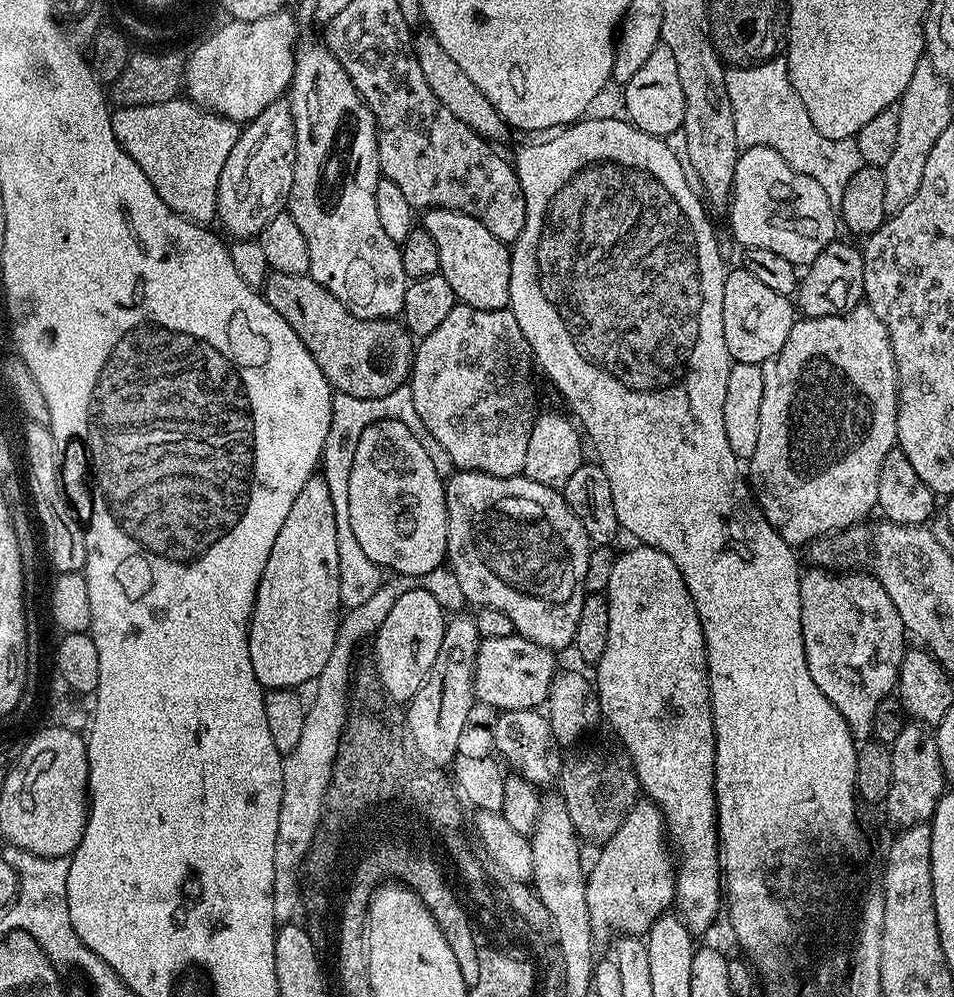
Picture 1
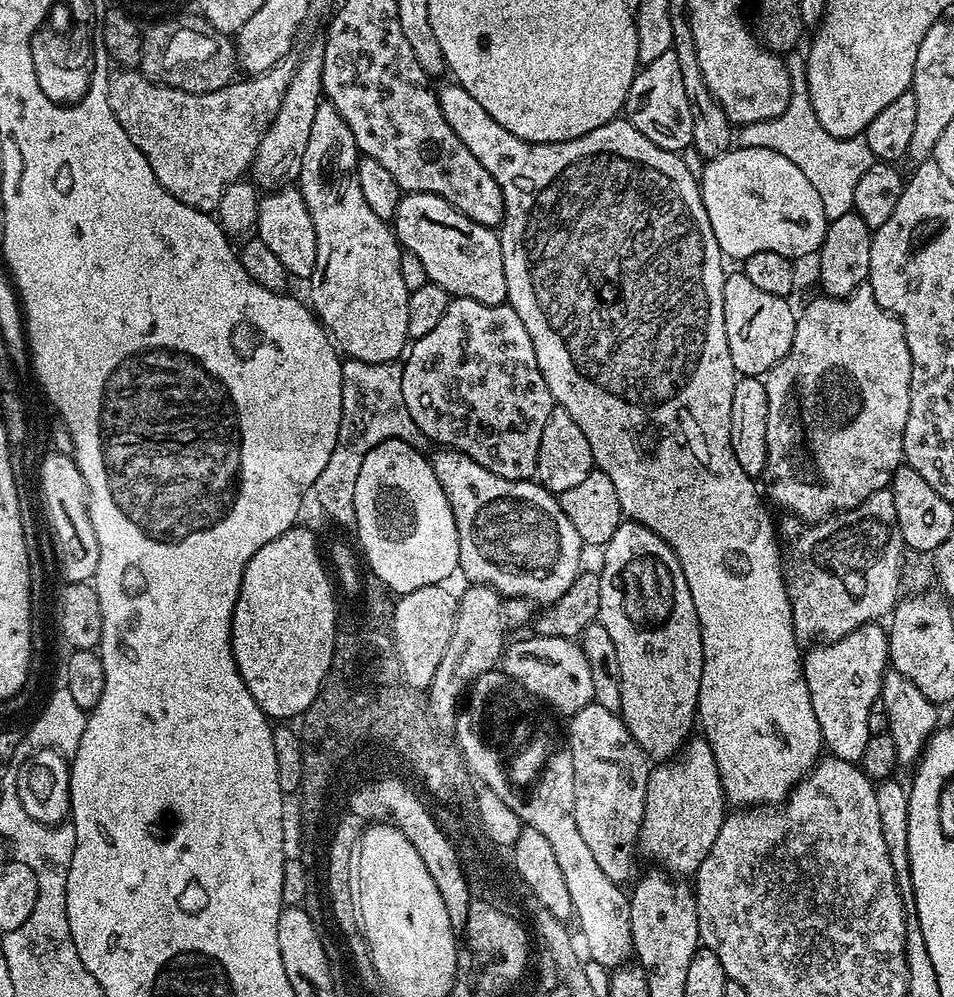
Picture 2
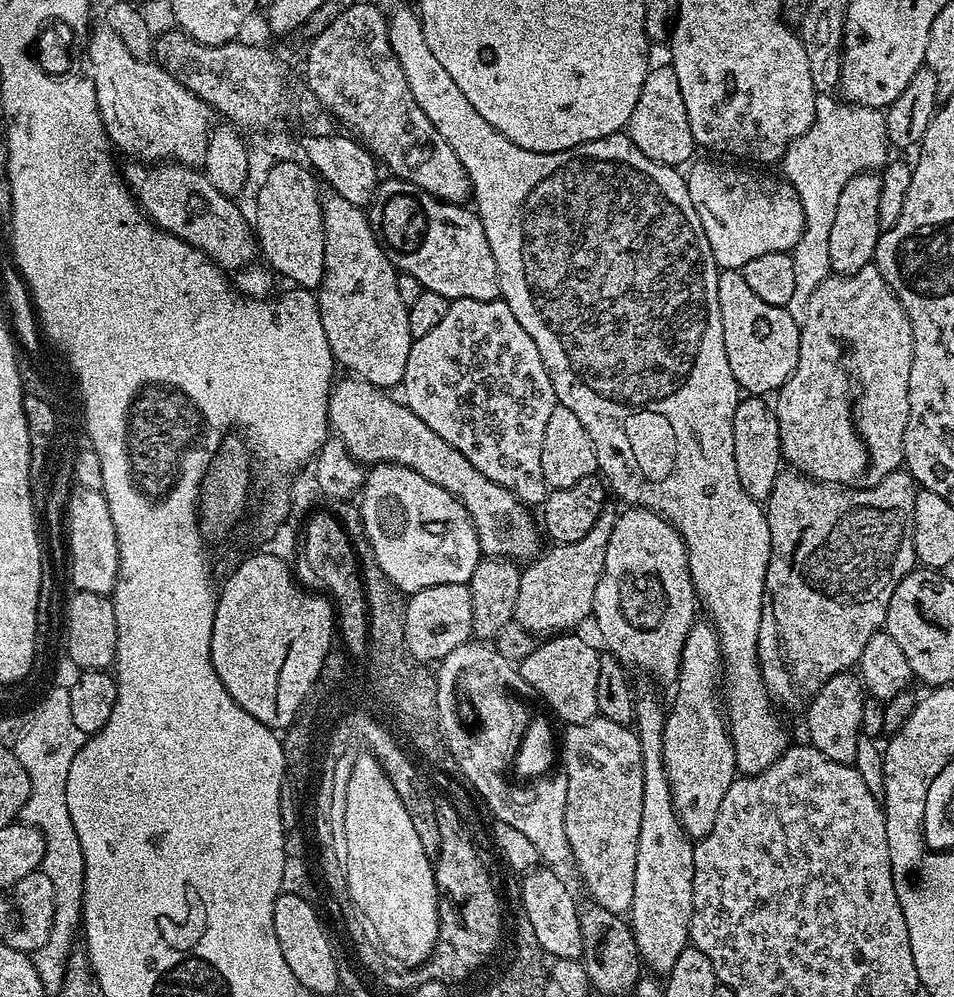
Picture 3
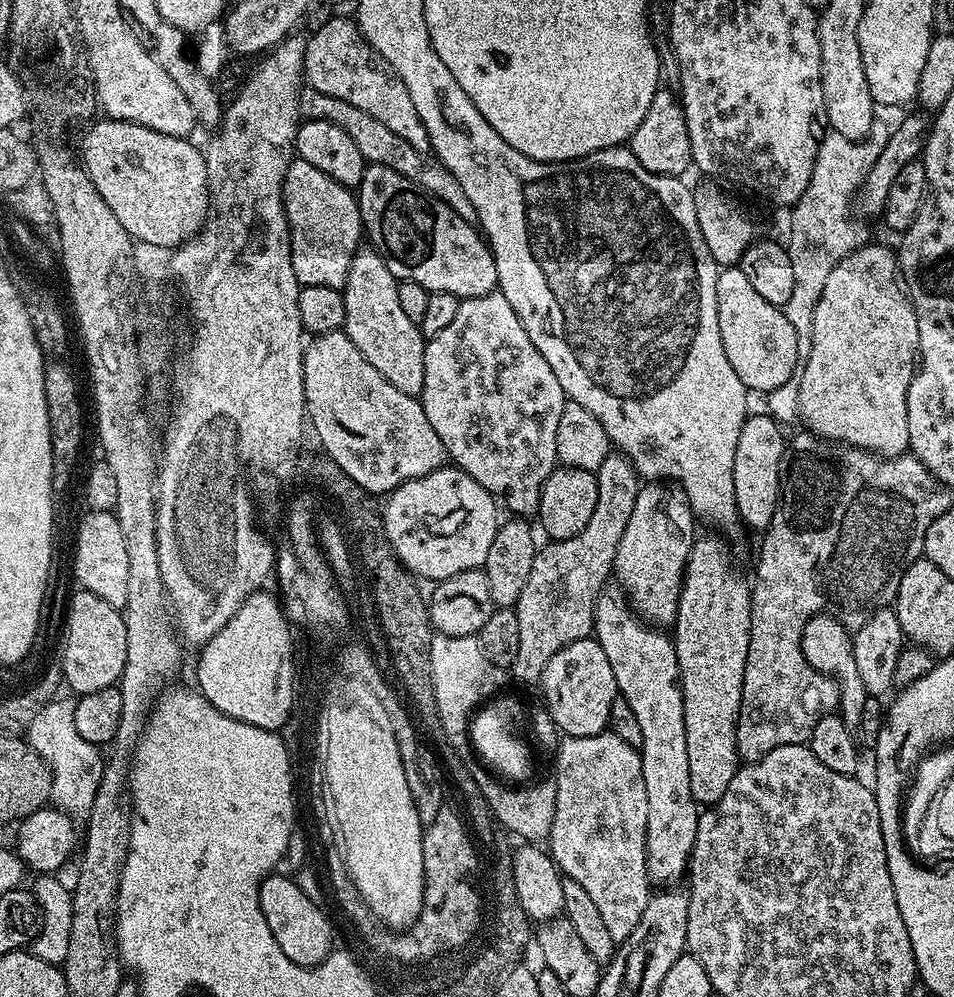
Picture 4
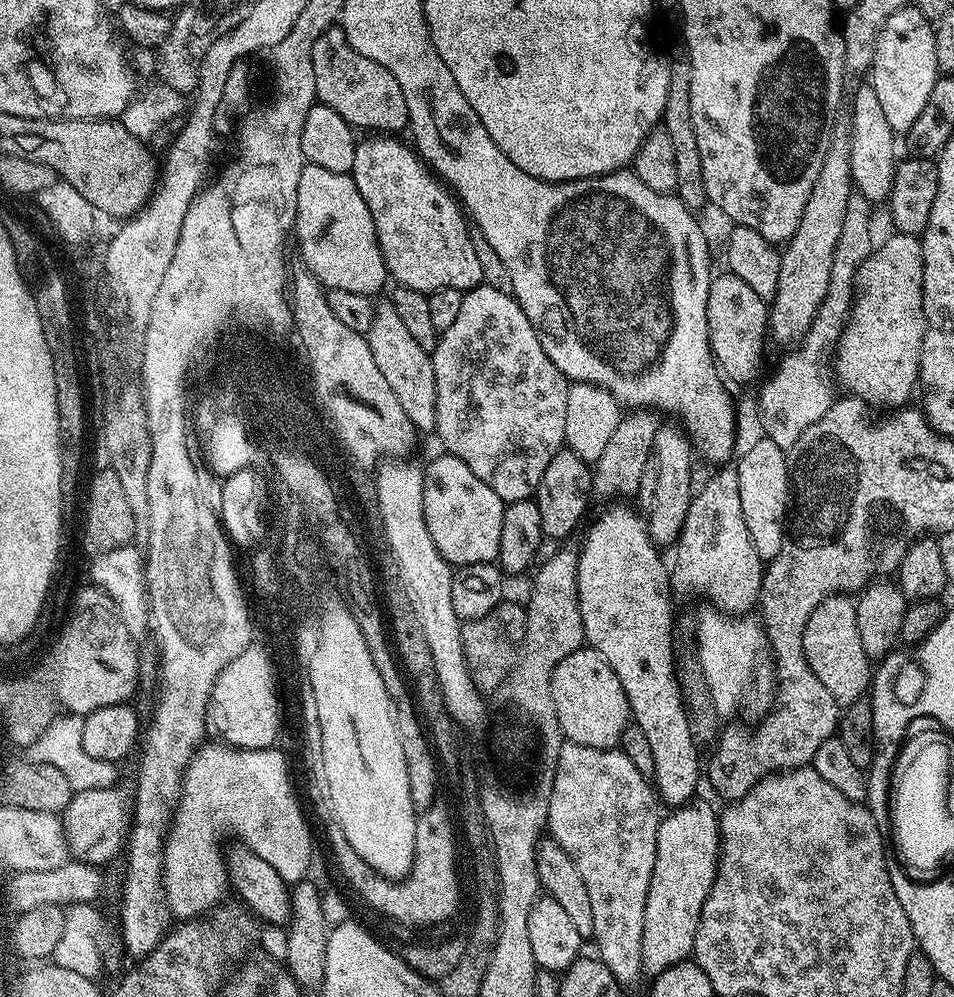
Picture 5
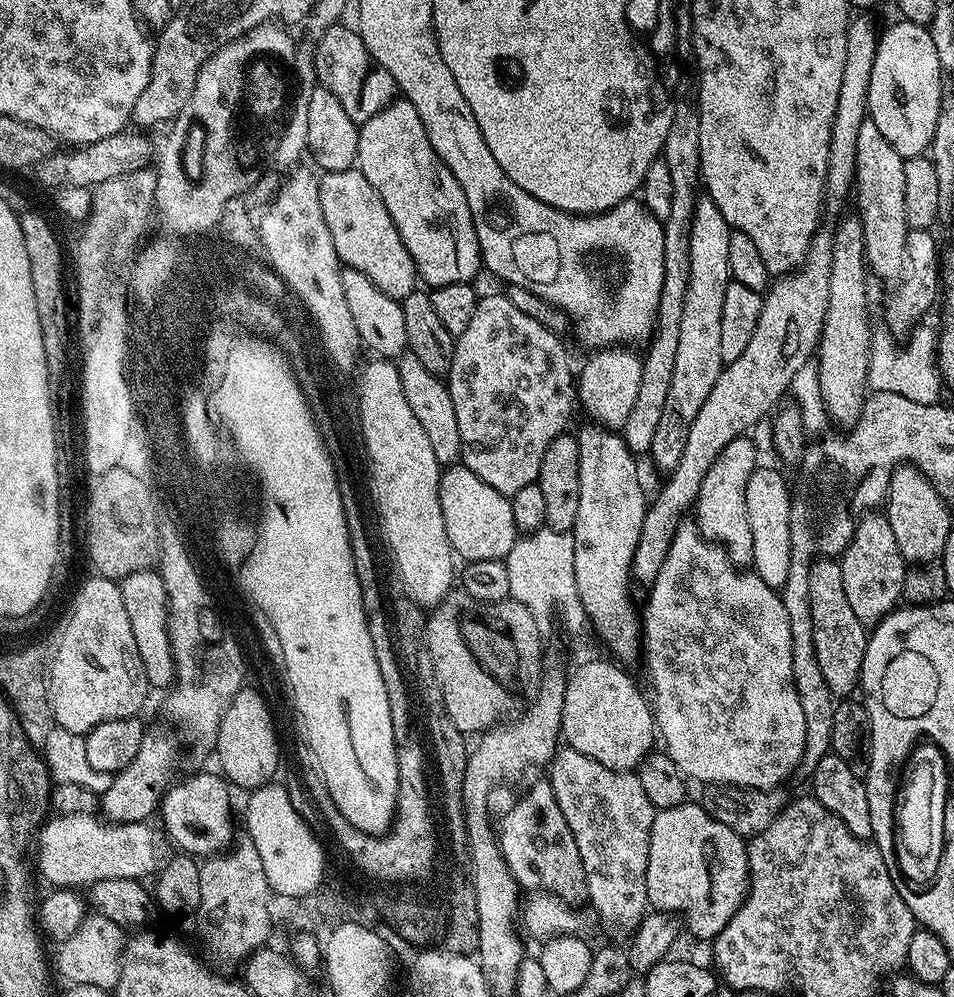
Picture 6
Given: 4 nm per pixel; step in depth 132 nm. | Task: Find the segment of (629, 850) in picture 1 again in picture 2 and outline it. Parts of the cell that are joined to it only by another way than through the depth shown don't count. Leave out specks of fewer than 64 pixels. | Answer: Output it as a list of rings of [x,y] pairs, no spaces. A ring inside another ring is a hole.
[[[703,738],[689,739],[675,758],[657,763],[648,773],[646,806],[642,814],[638,841],[639,855],[649,856],[654,863],[664,867],[661,869],[665,873],[673,877],[695,877],[698,866],[702,866],[706,854],[710,854],[710,846],[714,846],[714,838],[718,838],[718,830],[722,830],[725,815],[726,801],[718,766],[714,762],[714,750],[710,750],[707,740]]]

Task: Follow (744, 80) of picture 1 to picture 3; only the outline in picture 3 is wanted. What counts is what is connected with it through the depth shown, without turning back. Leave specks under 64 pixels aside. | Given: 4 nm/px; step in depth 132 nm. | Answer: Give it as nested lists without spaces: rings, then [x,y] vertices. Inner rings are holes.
[[[832,94],[817,95],[816,117],[810,130],[806,130],[806,134],[799,136],[784,151],[782,161],[783,179],[798,194],[804,211],[802,238],[798,238],[790,253],[794,262],[794,294],[787,310],[797,322],[806,318],[810,294],[814,294],[814,290],[818,290],[818,286],[830,274],[830,229],[842,189],[850,178],[858,174],[883,169],[889,159],[886,118],[881,109],[841,102]]]

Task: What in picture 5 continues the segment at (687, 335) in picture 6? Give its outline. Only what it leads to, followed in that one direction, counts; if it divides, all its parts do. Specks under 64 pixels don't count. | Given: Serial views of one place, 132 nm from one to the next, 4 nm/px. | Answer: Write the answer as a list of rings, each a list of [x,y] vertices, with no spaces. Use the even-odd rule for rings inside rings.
[[[661,423],[658,434],[654,434],[654,442],[650,450],[650,458],[646,458],[646,467],[642,470],[642,482],[636,491],[635,499],[640,500],[638,511],[644,517],[644,525],[653,543],[657,546],[675,545],[680,537],[682,522],[686,522],[688,507],[694,495],[692,484],[692,456],[694,445],[683,427]]]

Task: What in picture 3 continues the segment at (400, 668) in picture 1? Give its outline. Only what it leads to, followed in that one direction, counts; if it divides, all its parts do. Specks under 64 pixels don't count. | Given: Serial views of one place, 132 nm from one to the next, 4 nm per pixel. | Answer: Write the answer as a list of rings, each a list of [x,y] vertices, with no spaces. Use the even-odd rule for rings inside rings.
[[[443,584],[423,588],[411,593],[407,602],[404,644],[413,660],[439,662],[446,658],[446,654],[450,654],[450,650],[458,650],[458,646],[469,643],[474,612],[467,584]]]

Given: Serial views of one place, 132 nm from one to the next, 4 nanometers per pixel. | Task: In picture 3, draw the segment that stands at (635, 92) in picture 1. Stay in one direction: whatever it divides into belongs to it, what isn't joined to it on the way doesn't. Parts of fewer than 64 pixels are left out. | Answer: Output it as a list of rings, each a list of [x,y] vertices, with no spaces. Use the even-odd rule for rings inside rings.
[[[670,66],[653,67],[646,74],[642,82],[642,94],[638,94],[638,102],[628,114],[626,135],[634,142],[634,146],[638,146],[638,150],[642,150],[642,154],[646,154],[646,158],[659,164],[681,166],[693,159],[692,151],[697,151],[698,145],[690,130],[690,118],[686,118],[686,102],[682,102],[678,74],[674,74]]]

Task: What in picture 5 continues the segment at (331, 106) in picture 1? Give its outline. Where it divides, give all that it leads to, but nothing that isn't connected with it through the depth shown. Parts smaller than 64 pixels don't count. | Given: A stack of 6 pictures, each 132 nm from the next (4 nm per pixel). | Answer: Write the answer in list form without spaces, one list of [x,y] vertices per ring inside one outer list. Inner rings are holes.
[[[391,302],[377,303],[372,313],[372,324],[367,328],[366,335],[370,354],[374,354],[374,362],[378,370],[382,370],[382,378],[394,390],[394,398],[402,402],[402,410],[406,410],[406,418],[416,427],[417,433],[429,434],[436,430],[436,379],[432,357],[408,331],[406,325],[398,319],[398,310],[394,310]]]

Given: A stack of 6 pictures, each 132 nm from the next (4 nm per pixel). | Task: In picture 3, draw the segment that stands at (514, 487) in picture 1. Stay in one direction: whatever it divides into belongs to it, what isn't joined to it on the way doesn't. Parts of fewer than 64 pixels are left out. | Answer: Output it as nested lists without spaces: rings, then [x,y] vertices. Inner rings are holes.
[[[347,378],[348,380],[337,379],[332,385],[332,394],[328,397],[328,422],[331,431],[335,433],[339,440],[345,444],[346,450],[353,456],[353,458],[361,465],[375,466],[377,464],[401,464],[410,470],[414,470],[418,474],[422,474],[422,478],[426,478],[430,482],[434,482],[434,486],[442,486],[442,490],[449,492],[454,498],[458,498],[462,502],[462,506],[470,514],[470,522],[474,522],[474,530],[478,538],[478,546],[484,556],[503,556],[509,560],[517,562],[528,562],[540,555],[542,545],[540,545],[540,536],[542,540],[542,532],[538,527],[538,520],[532,517],[533,509],[527,504],[523,504],[518,497],[510,490],[506,490],[502,486],[498,486],[494,482],[490,482],[486,478],[486,474],[482,474],[478,470],[474,470],[474,466],[470,466],[470,462],[466,462],[466,458],[459,452],[454,450],[454,446],[450,446],[450,442],[446,442],[446,438],[438,438],[438,434],[434,434],[434,430],[430,430],[430,426],[426,426],[426,422],[422,422],[422,418],[418,418],[418,414],[414,414],[408,409],[408,405],[401,402],[399,399],[391,400],[391,395],[385,394],[381,389],[376,388],[373,384],[368,384],[365,380],[359,378]]]

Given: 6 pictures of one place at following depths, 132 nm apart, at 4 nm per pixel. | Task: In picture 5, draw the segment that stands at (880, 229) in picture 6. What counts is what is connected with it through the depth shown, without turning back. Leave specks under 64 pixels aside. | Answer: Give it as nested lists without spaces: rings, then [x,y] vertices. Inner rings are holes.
[[[871,83],[864,85],[852,96],[852,120],[850,119],[850,166],[852,167],[852,182],[855,191],[866,197],[870,202],[887,201],[892,190],[898,155],[896,156],[897,133],[893,132],[890,122],[886,122],[886,114],[882,114],[882,105],[878,102],[878,94],[874,94]]]

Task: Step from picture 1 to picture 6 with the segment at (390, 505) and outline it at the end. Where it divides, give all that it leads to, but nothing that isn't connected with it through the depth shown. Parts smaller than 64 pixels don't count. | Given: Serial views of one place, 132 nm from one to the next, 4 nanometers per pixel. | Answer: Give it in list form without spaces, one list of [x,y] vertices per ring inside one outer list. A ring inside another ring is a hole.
[[[457,462],[441,471],[440,502],[446,537],[461,561],[504,560],[510,554],[518,539],[511,499],[494,490],[494,486],[482,482],[482,478],[463,463]]]

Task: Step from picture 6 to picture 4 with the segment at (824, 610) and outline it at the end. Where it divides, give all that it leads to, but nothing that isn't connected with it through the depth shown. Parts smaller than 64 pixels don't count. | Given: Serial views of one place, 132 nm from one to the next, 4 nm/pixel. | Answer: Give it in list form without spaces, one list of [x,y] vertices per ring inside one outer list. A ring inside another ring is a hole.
[[[820,613],[812,616],[810,622],[803,628],[802,642],[803,656],[816,672],[829,675],[839,687],[838,715],[843,725],[854,734],[859,733],[862,722],[863,707],[869,700],[869,694],[858,675],[858,666],[855,665],[852,636],[847,625],[841,623],[835,616]]]

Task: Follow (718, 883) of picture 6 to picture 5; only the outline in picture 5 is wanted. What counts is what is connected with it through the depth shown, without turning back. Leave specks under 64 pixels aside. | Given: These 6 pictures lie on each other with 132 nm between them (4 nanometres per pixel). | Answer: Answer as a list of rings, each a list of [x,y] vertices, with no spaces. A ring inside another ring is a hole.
[[[700,799],[673,807],[658,826],[654,870],[650,874],[642,926],[644,972],[652,978],[693,955],[702,906],[716,881],[720,818],[717,809]]]

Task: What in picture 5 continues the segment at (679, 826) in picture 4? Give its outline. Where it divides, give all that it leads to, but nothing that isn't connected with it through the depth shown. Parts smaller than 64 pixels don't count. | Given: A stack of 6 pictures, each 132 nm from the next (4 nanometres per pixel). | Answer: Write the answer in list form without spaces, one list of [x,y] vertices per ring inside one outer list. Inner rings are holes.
[[[612,502],[609,508],[604,508],[596,516],[596,521],[588,528],[588,533],[584,536],[584,546],[578,550],[578,610],[582,610],[582,626],[584,627],[584,638],[587,647],[593,648],[618,674],[618,682],[622,682],[622,690],[626,690],[628,699],[628,711],[631,719],[646,734],[646,739],[650,741],[650,750],[654,750],[654,788],[658,793],[659,799],[668,806],[679,806],[687,804],[697,795],[696,787],[702,784],[702,756],[696,753],[696,740],[692,737],[694,733],[694,724],[690,719],[689,709],[686,707],[686,696],[682,691],[682,680],[676,677],[676,656],[672,653],[672,600],[674,593],[672,590],[672,581],[670,579],[670,568],[659,556],[658,546],[653,543],[648,533],[648,527],[644,525],[644,517],[640,515],[635,507],[627,508],[627,503]]]

